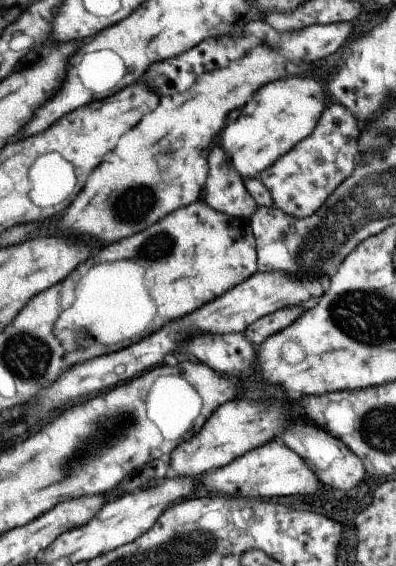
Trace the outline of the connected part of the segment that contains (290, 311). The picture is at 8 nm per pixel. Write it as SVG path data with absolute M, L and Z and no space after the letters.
M283 307L283 309L275 311L275 313L260 317L253 321L251 325L245 327L243 337L257 346L261 341L267 339L269 335L273 335L277 331L285 329L289 323L293 323L301 315L301 311L304 310L305 308L302 307Z

